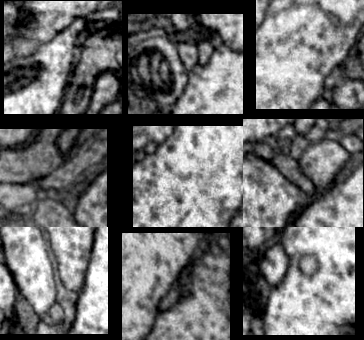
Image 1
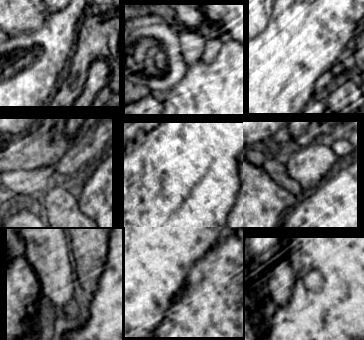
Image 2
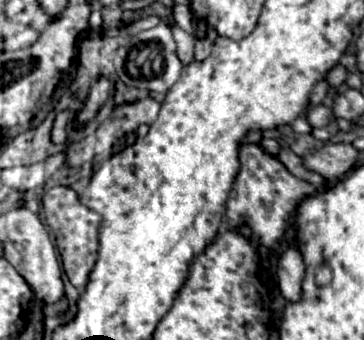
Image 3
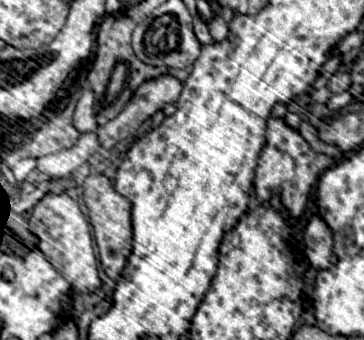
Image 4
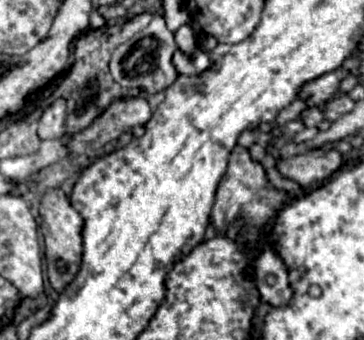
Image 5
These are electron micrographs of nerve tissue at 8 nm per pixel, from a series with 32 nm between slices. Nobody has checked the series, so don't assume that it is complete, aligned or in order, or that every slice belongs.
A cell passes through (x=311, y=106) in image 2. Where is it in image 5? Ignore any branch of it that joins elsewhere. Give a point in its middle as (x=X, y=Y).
(x=311, y=118)

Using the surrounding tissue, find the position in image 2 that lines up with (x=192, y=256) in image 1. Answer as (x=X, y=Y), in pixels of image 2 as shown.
(x=207, y=250)

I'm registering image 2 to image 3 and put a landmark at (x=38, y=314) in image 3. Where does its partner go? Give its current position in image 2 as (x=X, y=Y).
(x=45, y=313)

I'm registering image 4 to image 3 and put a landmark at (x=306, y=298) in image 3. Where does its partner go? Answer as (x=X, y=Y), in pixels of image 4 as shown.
(x=335, y=261)

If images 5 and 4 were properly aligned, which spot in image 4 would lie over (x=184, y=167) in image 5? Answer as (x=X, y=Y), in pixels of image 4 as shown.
(x=221, y=136)

